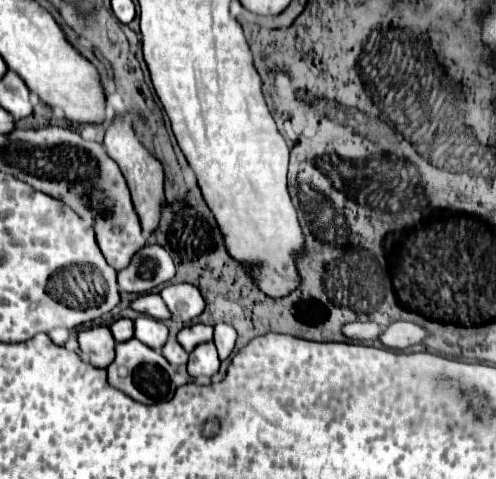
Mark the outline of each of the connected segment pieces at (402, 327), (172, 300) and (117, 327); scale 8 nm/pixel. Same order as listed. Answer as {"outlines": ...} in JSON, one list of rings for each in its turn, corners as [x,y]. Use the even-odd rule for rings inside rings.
{"outlines":[[[[395,321],[389,327],[383,329],[383,335],[379,337],[385,347],[389,349],[407,349],[411,345],[417,345],[429,337],[429,331],[421,325],[415,325],[411,321]]],[[[179,283],[179,285],[167,285],[161,289],[161,297],[167,303],[169,311],[173,313],[173,317],[181,319],[181,321],[191,321],[197,315],[201,315],[205,303],[201,293],[197,291],[197,287],[189,285],[189,283]]],[[[119,319],[111,325],[111,333],[115,337],[117,343],[125,341],[125,339],[131,339],[133,337],[133,321],[131,319]]]]}

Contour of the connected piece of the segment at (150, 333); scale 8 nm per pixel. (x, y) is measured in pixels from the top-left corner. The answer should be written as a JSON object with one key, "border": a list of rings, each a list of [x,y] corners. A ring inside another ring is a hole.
{"border":[[[141,315],[135,319],[135,337],[141,343],[145,343],[147,347],[161,351],[161,347],[165,345],[165,341],[169,337],[169,329],[161,321],[147,317],[147,315]]]}

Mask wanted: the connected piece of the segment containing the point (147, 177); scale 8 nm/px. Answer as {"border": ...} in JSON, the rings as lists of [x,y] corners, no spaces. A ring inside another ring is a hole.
{"border":[[[123,113],[115,115],[113,121],[107,125],[107,133],[105,133],[105,149],[107,155],[121,167],[121,173],[125,175],[127,187],[131,191],[133,197],[133,205],[135,211],[139,215],[141,227],[147,235],[151,235],[157,225],[159,225],[159,217],[161,217],[161,209],[165,207],[165,193],[163,193],[163,167],[161,163],[149,155],[149,151],[141,145],[141,141],[135,137],[133,125],[123,117]]]}

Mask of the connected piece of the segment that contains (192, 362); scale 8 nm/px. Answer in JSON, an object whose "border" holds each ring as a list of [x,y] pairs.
{"border":[[[201,343],[189,355],[187,371],[191,377],[211,377],[219,369],[219,357],[213,343]]]}

